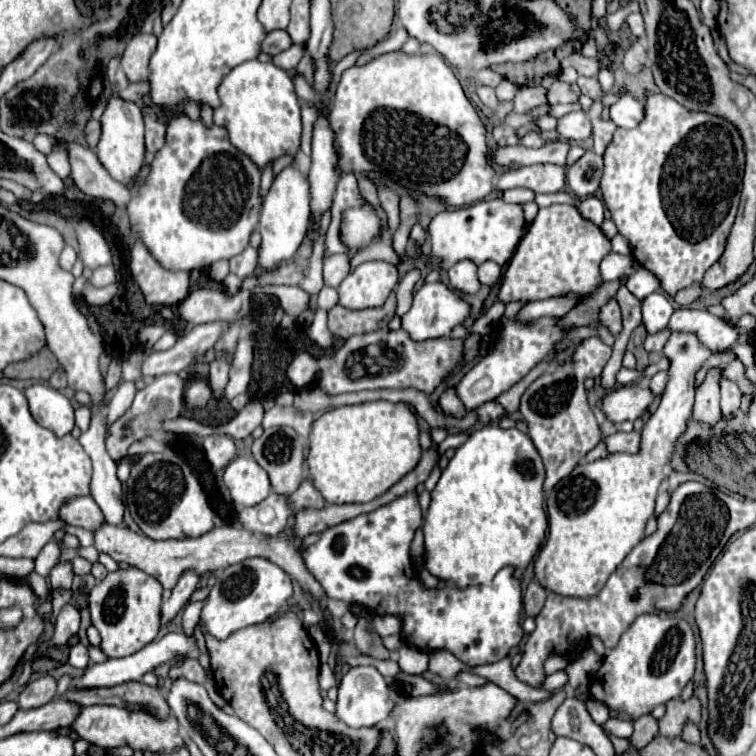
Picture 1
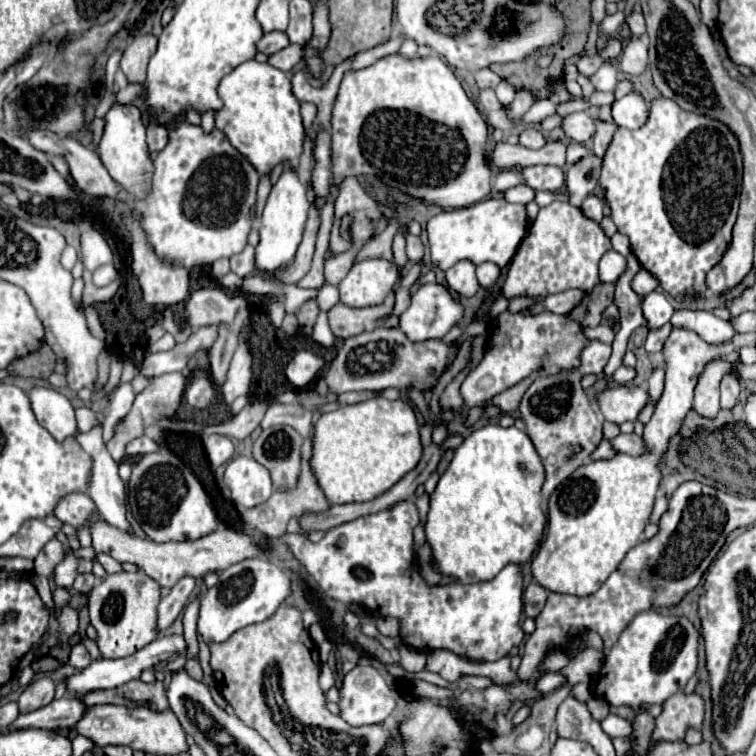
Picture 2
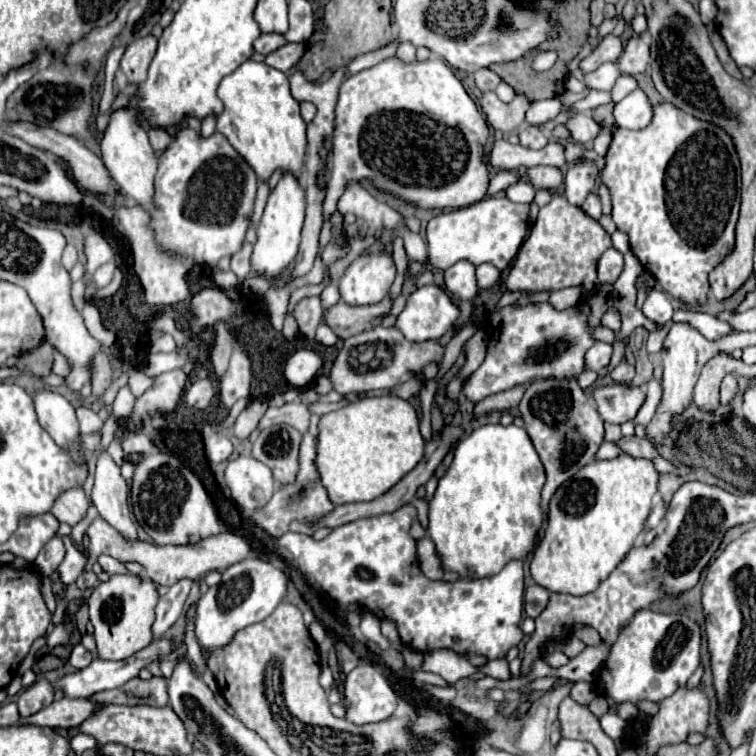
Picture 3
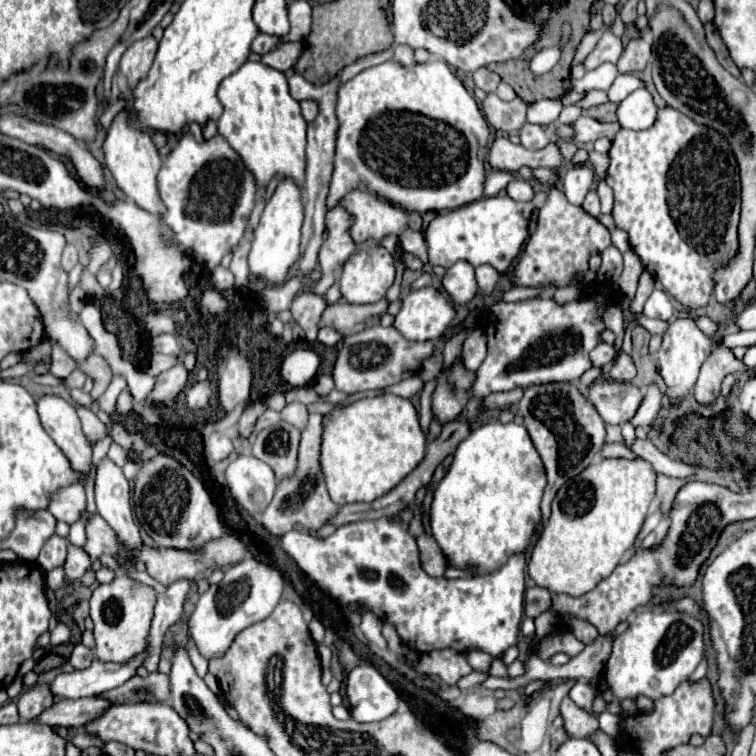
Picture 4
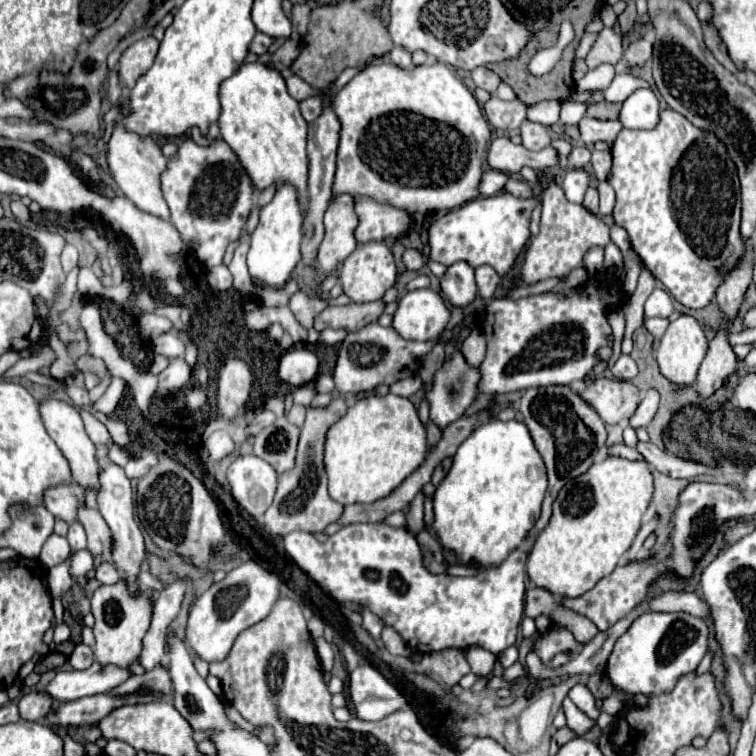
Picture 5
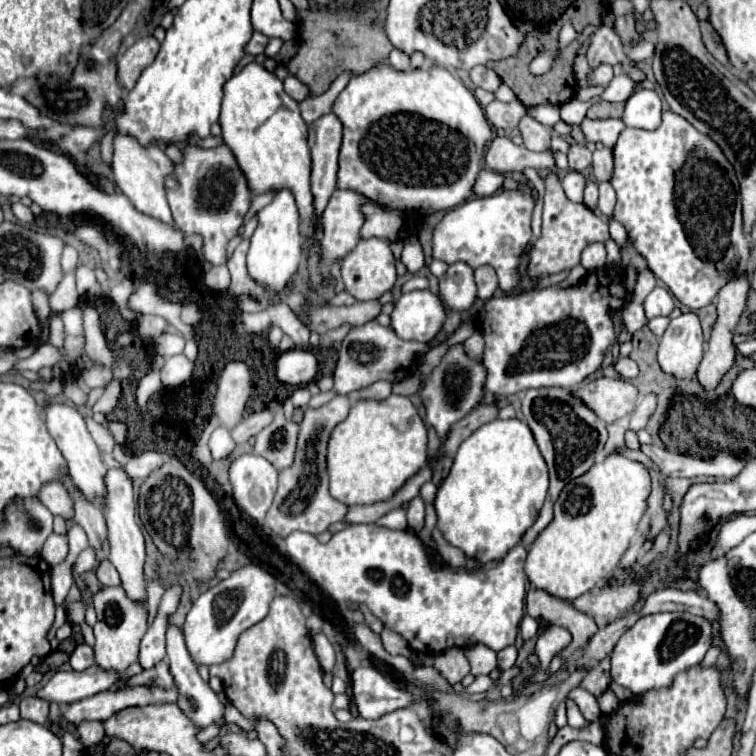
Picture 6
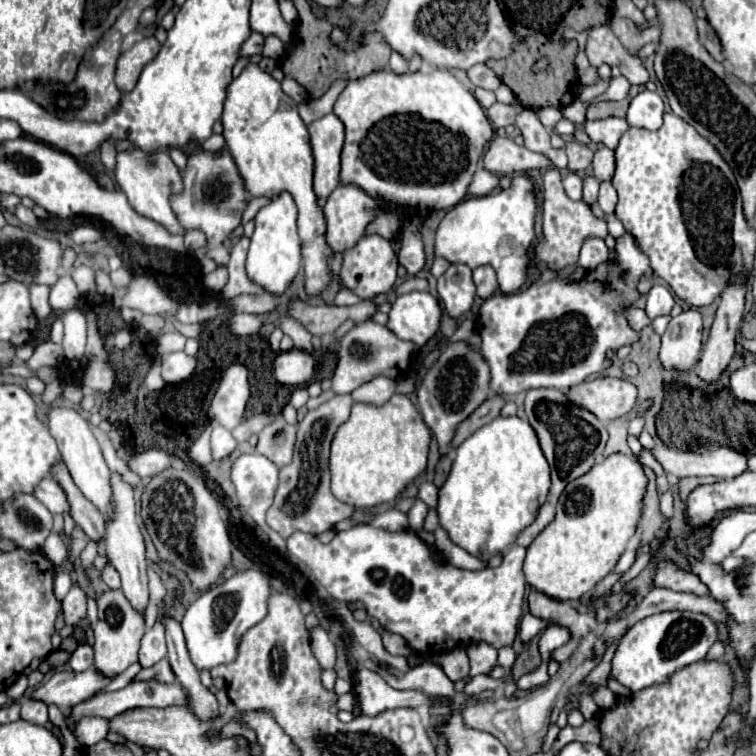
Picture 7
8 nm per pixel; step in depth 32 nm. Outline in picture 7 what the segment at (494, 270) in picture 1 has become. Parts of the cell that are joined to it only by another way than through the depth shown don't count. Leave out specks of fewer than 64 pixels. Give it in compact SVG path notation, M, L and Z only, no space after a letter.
M480 266L472 272L474 276L474 284L476 284L476 292L480 298L490 298L494 294L494 290L498 288L496 282L496 272L492 266Z

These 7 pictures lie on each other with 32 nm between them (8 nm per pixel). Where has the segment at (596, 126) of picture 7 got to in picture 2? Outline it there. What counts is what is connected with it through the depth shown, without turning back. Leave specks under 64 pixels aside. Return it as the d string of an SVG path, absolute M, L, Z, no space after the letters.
M574 112L568 114L562 122L562 128L566 132L566 136L574 142L588 142L594 134L596 134L596 124L594 120L586 114L586 112Z

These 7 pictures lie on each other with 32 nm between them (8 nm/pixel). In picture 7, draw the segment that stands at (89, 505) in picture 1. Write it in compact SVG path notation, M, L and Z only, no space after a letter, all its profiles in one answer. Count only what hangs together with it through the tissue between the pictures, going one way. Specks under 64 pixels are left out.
M44 478L38 486L34 496L50 510L50 512L68 512L68 500L64 496L64 490L58 486L54 478Z

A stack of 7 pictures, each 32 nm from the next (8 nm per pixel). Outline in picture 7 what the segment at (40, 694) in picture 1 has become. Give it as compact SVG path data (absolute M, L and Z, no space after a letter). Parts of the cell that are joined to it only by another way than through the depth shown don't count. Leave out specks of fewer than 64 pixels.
M22 698L20 706L22 706L22 720L38 726L44 726L48 722L48 706L44 702Z

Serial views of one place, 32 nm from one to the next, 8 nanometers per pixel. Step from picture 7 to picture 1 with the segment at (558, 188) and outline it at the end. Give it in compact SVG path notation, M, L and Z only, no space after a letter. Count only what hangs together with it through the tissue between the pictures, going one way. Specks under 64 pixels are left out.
M552 204L548 208L540 208L538 216L510 258L498 298L508 304L512 300L532 302L568 292L580 292L582 296L588 296L598 284L602 284L598 266L610 250L610 240L604 236L600 226L582 218L576 206Z

